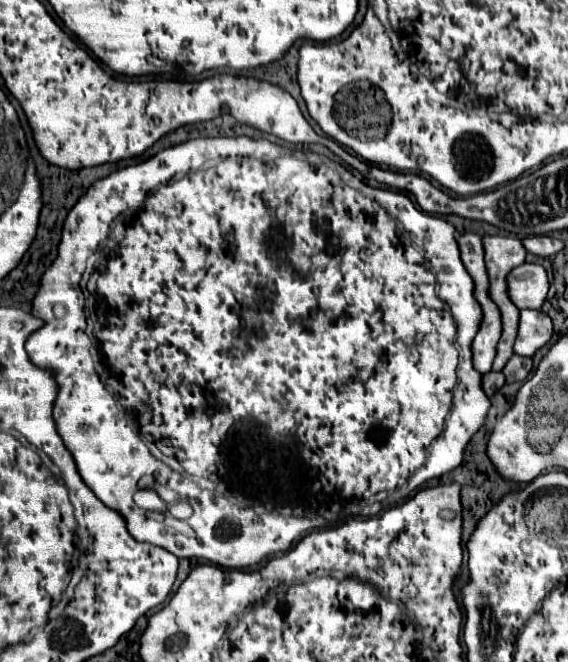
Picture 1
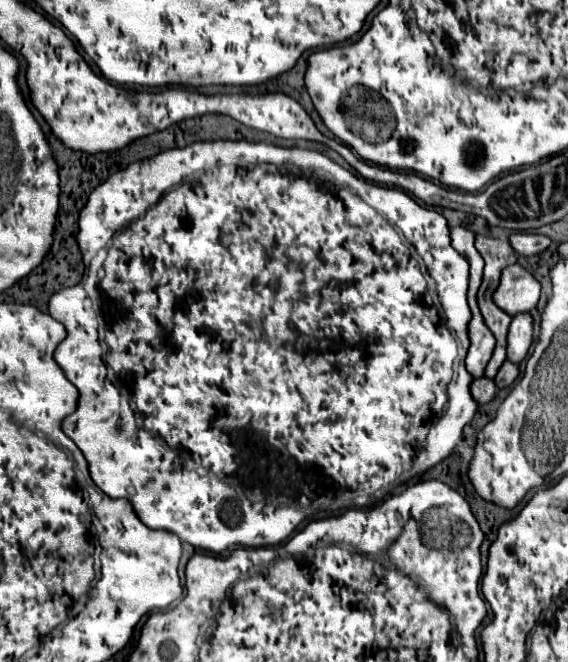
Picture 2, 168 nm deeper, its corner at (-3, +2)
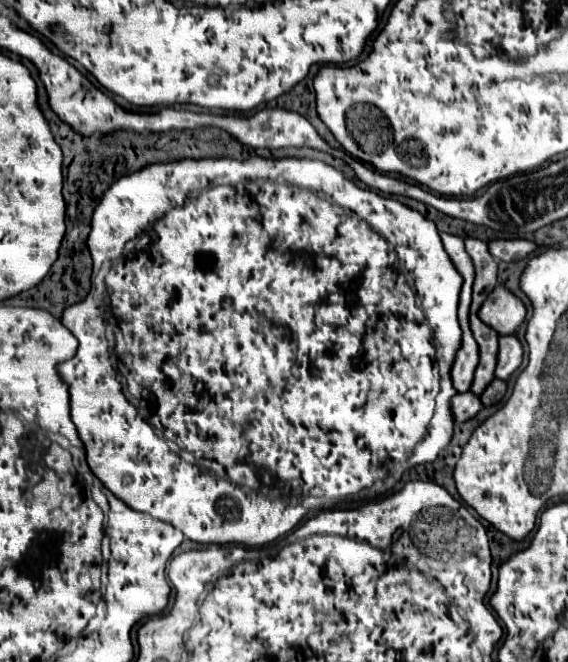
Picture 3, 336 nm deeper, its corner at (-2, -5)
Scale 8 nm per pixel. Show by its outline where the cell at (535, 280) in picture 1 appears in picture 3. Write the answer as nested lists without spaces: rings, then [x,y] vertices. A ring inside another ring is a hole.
[[[498,285],[482,303],[478,317],[500,335],[512,335],[526,317],[524,303],[508,289]]]

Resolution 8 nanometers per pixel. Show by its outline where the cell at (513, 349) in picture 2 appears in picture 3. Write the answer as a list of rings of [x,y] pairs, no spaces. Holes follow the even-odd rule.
[[[504,335],[498,339],[498,363],[494,377],[506,381],[522,363],[522,345],[514,335]]]

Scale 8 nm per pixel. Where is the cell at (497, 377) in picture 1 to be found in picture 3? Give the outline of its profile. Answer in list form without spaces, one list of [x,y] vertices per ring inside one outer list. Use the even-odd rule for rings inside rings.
[[[470,391],[454,395],[454,399],[450,403],[452,403],[450,409],[454,411],[454,421],[456,423],[464,423],[464,421],[472,419],[482,409],[480,399],[476,395],[470,395]]]

